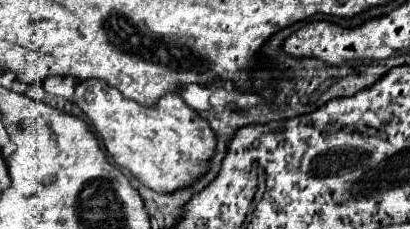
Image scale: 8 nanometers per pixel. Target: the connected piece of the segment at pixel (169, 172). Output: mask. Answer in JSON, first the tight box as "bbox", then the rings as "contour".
{"bbox":[73,81,215,191],"contour":[[[77,81],[73,93],[77,105],[91,121],[103,139],[105,149],[121,167],[127,167],[133,177],[155,191],[175,191],[189,185],[205,171],[205,161],[213,157],[215,133],[209,123],[193,111],[177,93],[167,93],[153,107],[125,99],[105,81]]]}

